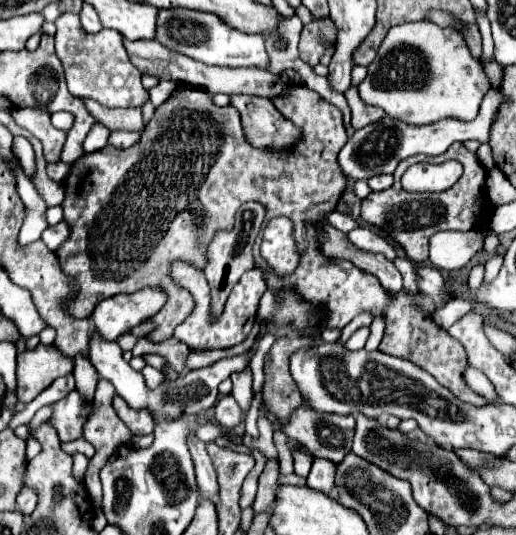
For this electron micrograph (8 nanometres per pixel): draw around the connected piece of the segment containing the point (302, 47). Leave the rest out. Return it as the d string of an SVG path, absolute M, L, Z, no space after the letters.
M331 16L325 18L317 18L311 20L309 24L303 26L301 30L301 40L299 40L299 56L303 62L307 62L309 66L319 64L321 56L325 54L325 46L323 40L335 42L337 40L337 28Z

